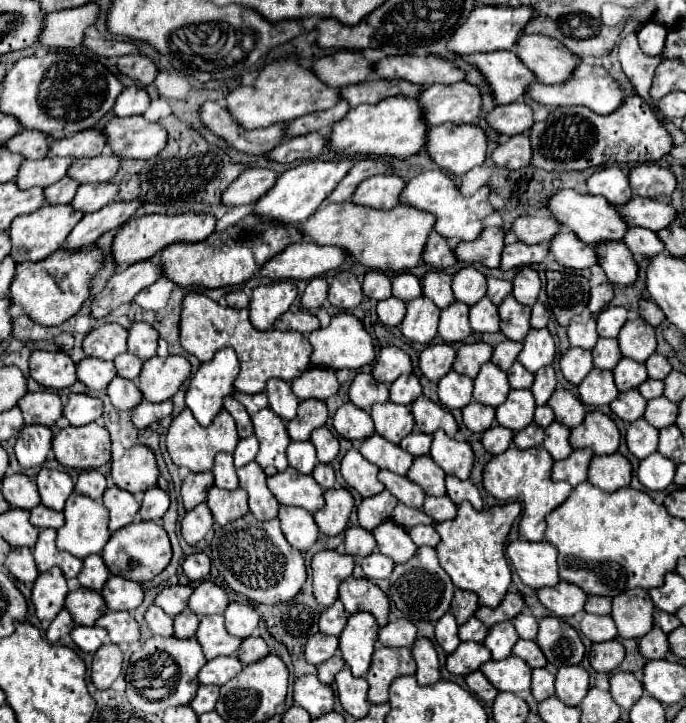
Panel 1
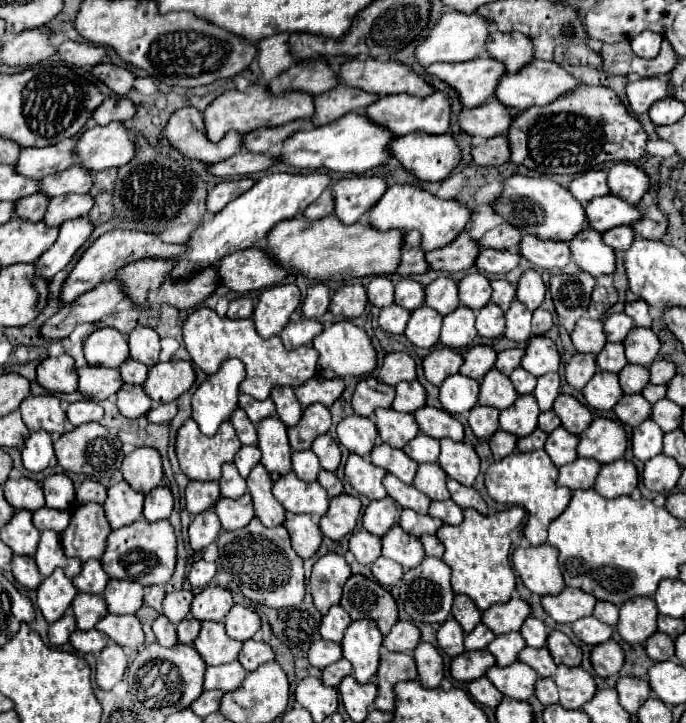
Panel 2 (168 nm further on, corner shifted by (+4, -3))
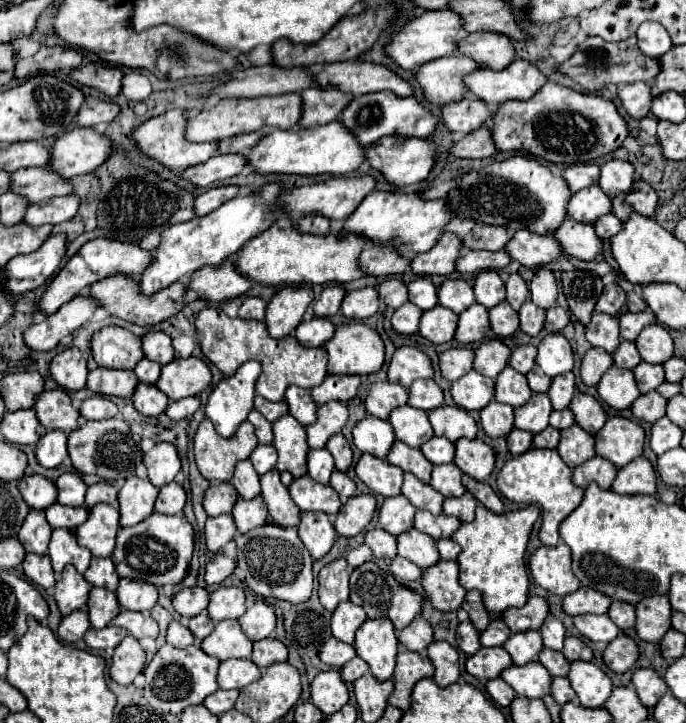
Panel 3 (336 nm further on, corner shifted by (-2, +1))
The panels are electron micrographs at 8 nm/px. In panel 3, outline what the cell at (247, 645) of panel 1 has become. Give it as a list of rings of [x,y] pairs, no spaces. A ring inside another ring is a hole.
[[[263,638],[263,640],[253,642],[251,660],[259,668],[265,668],[273,662],[285,662],[287,660],[287,648],[285,648],[283,642],[275,640],[275,638]]]

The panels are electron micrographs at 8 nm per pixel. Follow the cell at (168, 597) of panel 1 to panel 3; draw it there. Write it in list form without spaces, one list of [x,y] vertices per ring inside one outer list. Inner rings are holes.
[[[199,586],[183,588],[173,596],[173,608],[185,618],[197,616],[201,610],[207,608],[207,604],[209,604],[209,594],[205,588]]]

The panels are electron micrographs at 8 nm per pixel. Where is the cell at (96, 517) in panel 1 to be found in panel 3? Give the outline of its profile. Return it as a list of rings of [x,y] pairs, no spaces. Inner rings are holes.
[[[97,504],[87,512],[87,520],[75,530],[77,542],[89,548],[93,556],[111,556],[119,530],[119,510],[111,504]]]

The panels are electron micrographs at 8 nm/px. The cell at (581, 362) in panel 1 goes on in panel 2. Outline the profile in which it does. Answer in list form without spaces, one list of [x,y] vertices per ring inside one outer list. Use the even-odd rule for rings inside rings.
[[[575,354],[565,368],[565,380],[569,386],[581,390],[593,378],[595,372],[597,372],[597,364],[593,354]]]

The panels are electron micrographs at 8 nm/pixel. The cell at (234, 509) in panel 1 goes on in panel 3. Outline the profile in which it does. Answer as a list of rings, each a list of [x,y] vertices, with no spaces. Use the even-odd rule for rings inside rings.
[[[255,496],[251,500],[243,500],[239,498],[233,506],[233,518],[235,518],[235,526],[239,532],[249,532],[261,524],[265,524],[267,520],[267,508],[261,496]]]

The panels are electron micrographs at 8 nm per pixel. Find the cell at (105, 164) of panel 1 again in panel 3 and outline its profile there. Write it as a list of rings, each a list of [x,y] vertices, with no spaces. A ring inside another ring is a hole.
[[[21,168],[11,174],[11,182],[11,192],[25,196],[31,204],[73,192],[73,184],[49,168]]]

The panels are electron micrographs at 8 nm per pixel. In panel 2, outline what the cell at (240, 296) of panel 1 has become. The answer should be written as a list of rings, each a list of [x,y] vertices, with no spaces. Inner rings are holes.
[[[235,298],[231,304],[229,304],[229,310],[227,310],[227,316],[231,320],[237,320],[237,318],[251,318],[253,314],[253,302],[251,298]]]

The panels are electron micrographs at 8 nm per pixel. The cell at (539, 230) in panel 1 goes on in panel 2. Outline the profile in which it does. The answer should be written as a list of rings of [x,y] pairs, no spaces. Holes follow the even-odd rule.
[[[501,224],[493,230],[489,230],[483,238],[477,240],[479,248],[493,248],[493,250],[517,250],[521,240],[519,228],[513,228],[511,224]]]

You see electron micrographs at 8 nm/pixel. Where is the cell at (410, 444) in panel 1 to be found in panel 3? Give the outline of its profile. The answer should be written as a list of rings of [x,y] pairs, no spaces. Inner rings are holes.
[[[433,436],[433,440],[427,440],[425,444],[421,444],[419,450],[425,454],[425,458],[431,464],[453,462],[453,458],[455,458],[455,446],[453,446],[453,442],[445,440],[445,438],[439,438],[439,436]]]

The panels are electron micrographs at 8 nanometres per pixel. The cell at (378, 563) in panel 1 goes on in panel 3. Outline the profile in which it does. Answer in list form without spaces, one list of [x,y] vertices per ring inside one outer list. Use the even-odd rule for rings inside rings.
[[[395,556],[391,560],[391,574],[401,580],[401,582],[409,582],[409,580],[419,580],[421,578],[421,568],[417,568],[417,564],[401,558],[401,556]]]

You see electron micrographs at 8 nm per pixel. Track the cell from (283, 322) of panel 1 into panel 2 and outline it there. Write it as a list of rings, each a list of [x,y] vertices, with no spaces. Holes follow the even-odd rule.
[[[301,318],[299,322],[289,322],[285,330],[279,334],[287,350],[295,350],[299,346],[311,344],[311,340],[323,332],[323,324],[317,320]]]

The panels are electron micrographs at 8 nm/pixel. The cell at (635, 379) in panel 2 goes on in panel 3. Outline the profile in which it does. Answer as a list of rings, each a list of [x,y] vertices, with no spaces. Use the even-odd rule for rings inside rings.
[[[639,362],[633,370],[635,374],[635,382],[637,382],[637,388],[641,394],[647,394],[651,390],[655,390],[661,382],[665,382],[665,372],[663,372],[663,366],[653,366],[653,364],[647,364],[647,362]]]

